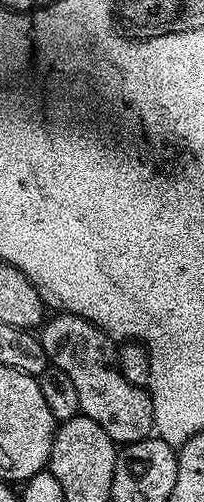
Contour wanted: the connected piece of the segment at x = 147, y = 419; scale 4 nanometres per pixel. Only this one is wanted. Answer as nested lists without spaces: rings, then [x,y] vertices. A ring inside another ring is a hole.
[[[70,312],[54,315],[44,321],[39,332],[43,350],[50,365],[71,377],[79,393],[81,415],[99,422],[113,443],[124,446],[150,439],[153,427],[153,399],[145,388],[135,386],[123,378],[117,365],[117,349],[113,337],[102,328],[73,316]]]

